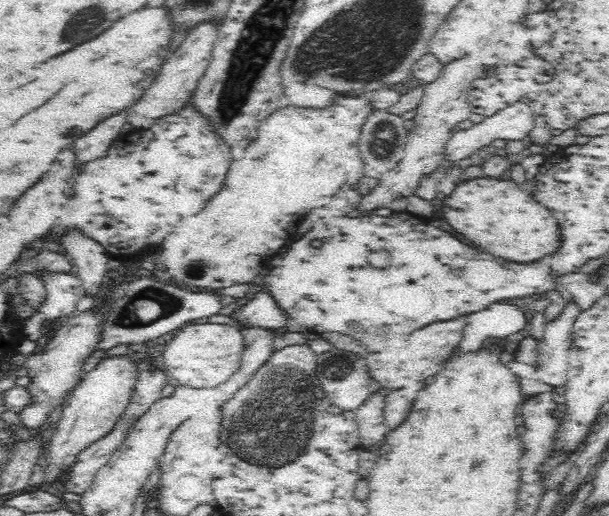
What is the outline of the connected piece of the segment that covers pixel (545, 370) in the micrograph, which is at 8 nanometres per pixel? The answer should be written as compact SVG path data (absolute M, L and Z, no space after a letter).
M570 302L562 313L543 328L543 339L538 343L539 378L552 386L565 385L569 349L571 349L570 331L580 309Z

